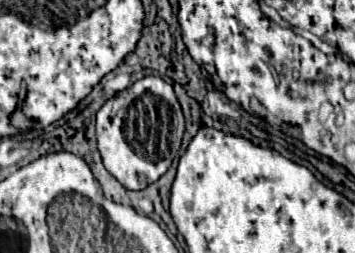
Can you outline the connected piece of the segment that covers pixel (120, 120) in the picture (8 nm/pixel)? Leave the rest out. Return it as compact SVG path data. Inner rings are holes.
M160 76L136 80L130 88L106 100L96 114L98 150L106 170L128 190L156 182L172 164L184 134L184 114L172 84Z

